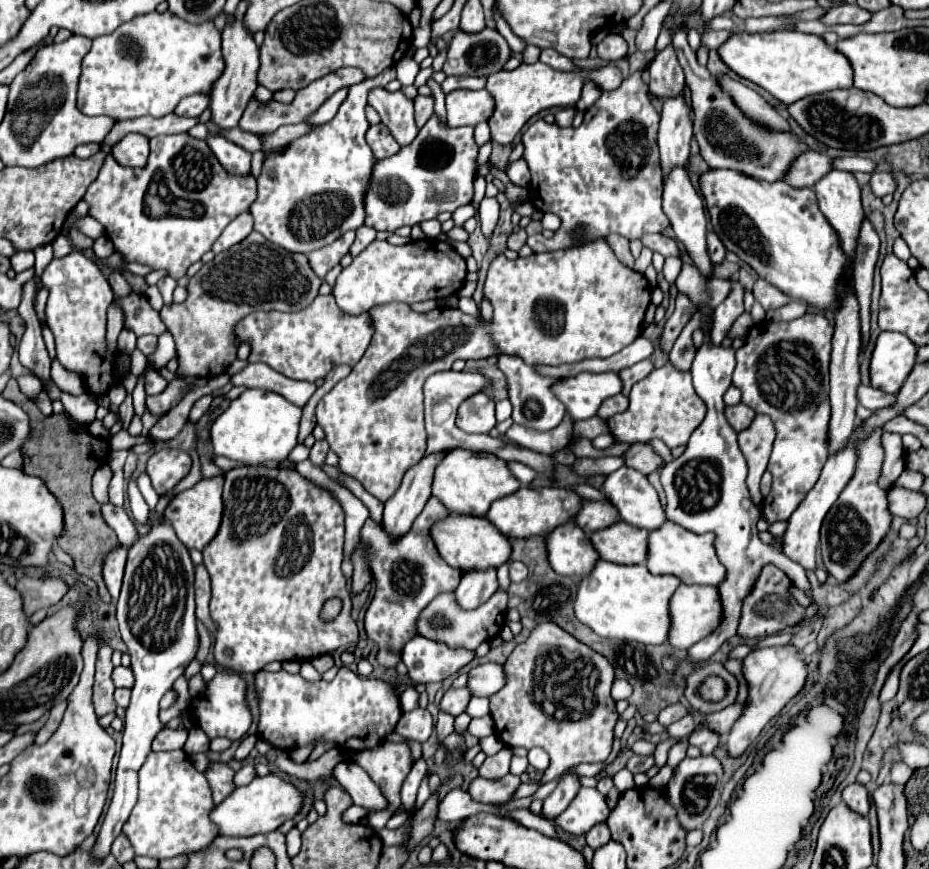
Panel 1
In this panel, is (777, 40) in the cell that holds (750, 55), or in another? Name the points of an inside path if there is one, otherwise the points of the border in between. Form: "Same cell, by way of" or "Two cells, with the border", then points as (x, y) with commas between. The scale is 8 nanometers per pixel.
Same cell, by way of (766, 49)

